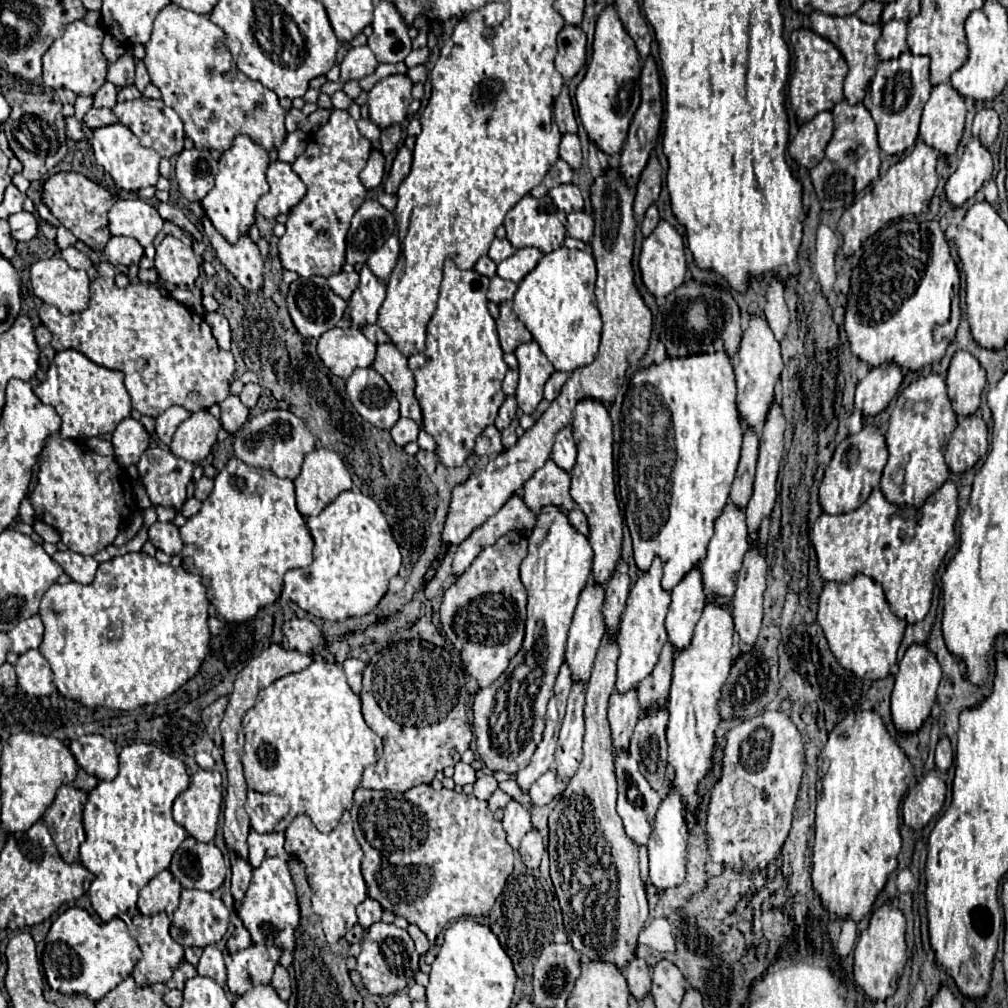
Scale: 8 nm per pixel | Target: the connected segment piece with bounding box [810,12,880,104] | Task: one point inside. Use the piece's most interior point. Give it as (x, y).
(855, 39)

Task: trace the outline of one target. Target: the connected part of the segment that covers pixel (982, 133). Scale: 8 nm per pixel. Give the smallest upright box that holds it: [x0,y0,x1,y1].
[972,108,1000,146]

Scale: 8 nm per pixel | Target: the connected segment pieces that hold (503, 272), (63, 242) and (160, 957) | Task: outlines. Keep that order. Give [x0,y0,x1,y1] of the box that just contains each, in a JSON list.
[[498,248,542,284],[56,226,76,250],[129,912,184,986]]

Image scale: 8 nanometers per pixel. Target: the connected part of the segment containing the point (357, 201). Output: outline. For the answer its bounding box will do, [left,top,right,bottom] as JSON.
[278,110,372,278]

